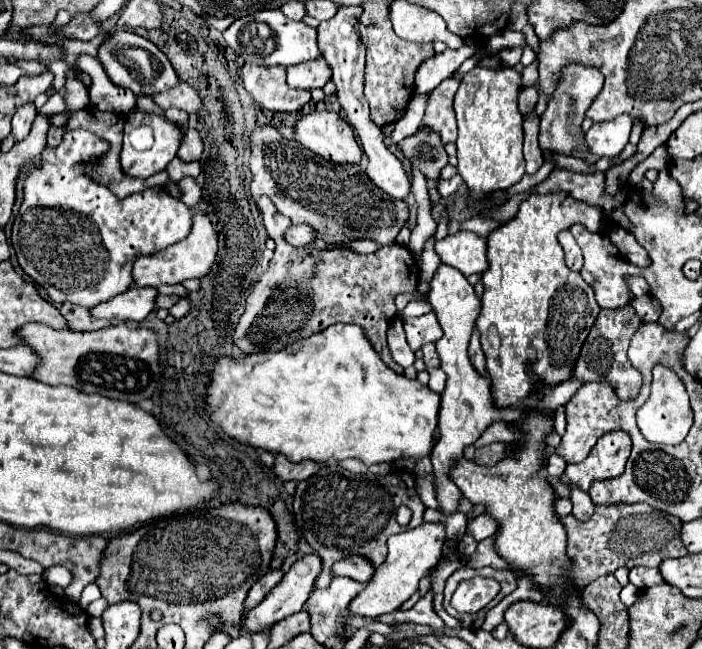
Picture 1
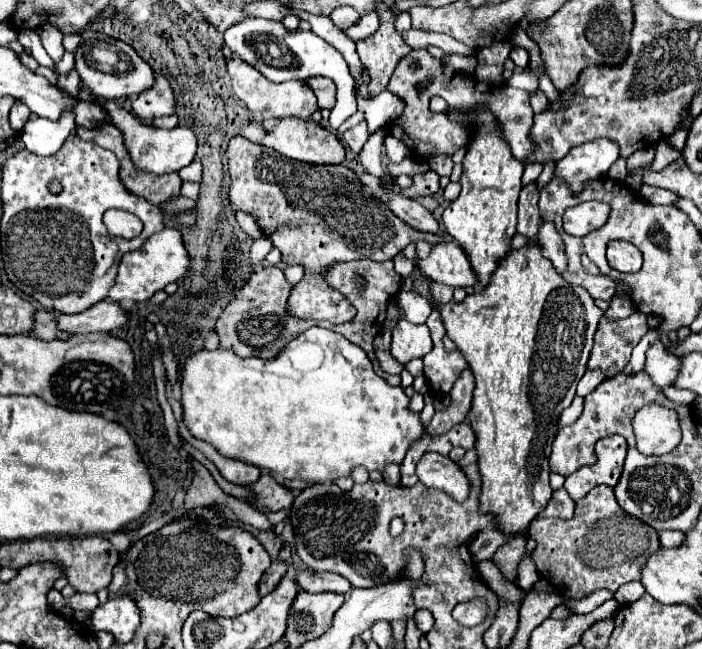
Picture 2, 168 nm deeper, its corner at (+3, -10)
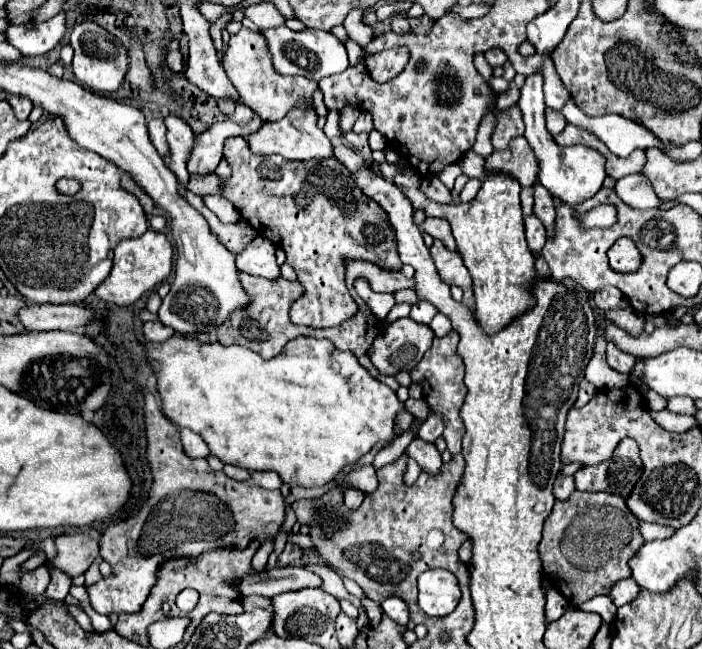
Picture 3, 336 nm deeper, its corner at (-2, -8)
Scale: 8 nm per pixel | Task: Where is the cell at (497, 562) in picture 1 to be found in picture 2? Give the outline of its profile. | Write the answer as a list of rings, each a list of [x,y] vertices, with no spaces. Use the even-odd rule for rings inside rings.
[[[597,486],[585,498],[577,502],[575,518],[537,518],[531,522],[531,538],[537,540],[535,552],[513,550],[513,540],[501,546],[493,554],[493,562],[509,578],[517,578],[517,568],[521,558],[531,556],[541,578],[549,584],[555,584],[557,594],[581,600],[599,588],[617,590],[621,584],[641,578],[641,570],[647,564],[649,556],[661,550],[659,532],[639,518],[625,514],[617,504],[611,486]]]

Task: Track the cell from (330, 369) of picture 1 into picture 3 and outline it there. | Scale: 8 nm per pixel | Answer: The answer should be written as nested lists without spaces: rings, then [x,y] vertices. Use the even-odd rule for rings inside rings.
[[[174,334],[172,338],[168,338],[166,342],[144,342],[146,348],[146,358],[148,362],[158,362],[158,394],[162,400],[162,412],[168,420],[172,420],[176,426],[180,428],[190,428],[192,432],[200,434],[204,438],[204,442],[210,446],[212,456],[220,458],[224,464],[232,464],[244,470],[258,470],[258,472],[276,472],[284,484],[288,486],[324,486],[326,482],[330,482],[338,470],[344,464],[352,464],[356,462],[360,456],[364,456],[376,442],[392,442],[396,436],[392,432],[394,426],[394,418],[396,414],[404,408],[404,404],[398,400],[396,392],[392,392],[386,384],[378,382],[376,378],[368,376],[368,372],[364,368],[360,368],[356,356],[352,356],[350,352],[336,352],[336,348],[332,348],[330,340],[316,340],[316,338],[296,338],[292,342],[286,344],[284,354],[272,358],[272,360],[262,360],[256,352],[244,348],[244,346],[220,346],[218,342],[214,344],[202,344],[196,338],[184,338],[180,334]]]

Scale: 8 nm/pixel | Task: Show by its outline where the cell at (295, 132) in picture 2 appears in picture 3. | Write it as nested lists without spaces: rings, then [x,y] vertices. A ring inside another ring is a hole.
[[[290,108],[288,114],[278,122],[264,122],[264,126],[248,136],[248,148],[256,156],[280,154],[286,160],[322,160],[332,156],[332,144],[326,134],[316,126],[316,112],[312,108]]]

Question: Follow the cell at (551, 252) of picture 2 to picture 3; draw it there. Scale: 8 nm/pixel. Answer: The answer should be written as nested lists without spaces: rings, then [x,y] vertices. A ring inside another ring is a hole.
[[[534,182],[532,186],[534,186],[534,214],[546,226],[548,236],[552,236],[552,224],[554,224],[554,214],[556,214],[554,204],[552,204],[552,196],[540,182]]]

